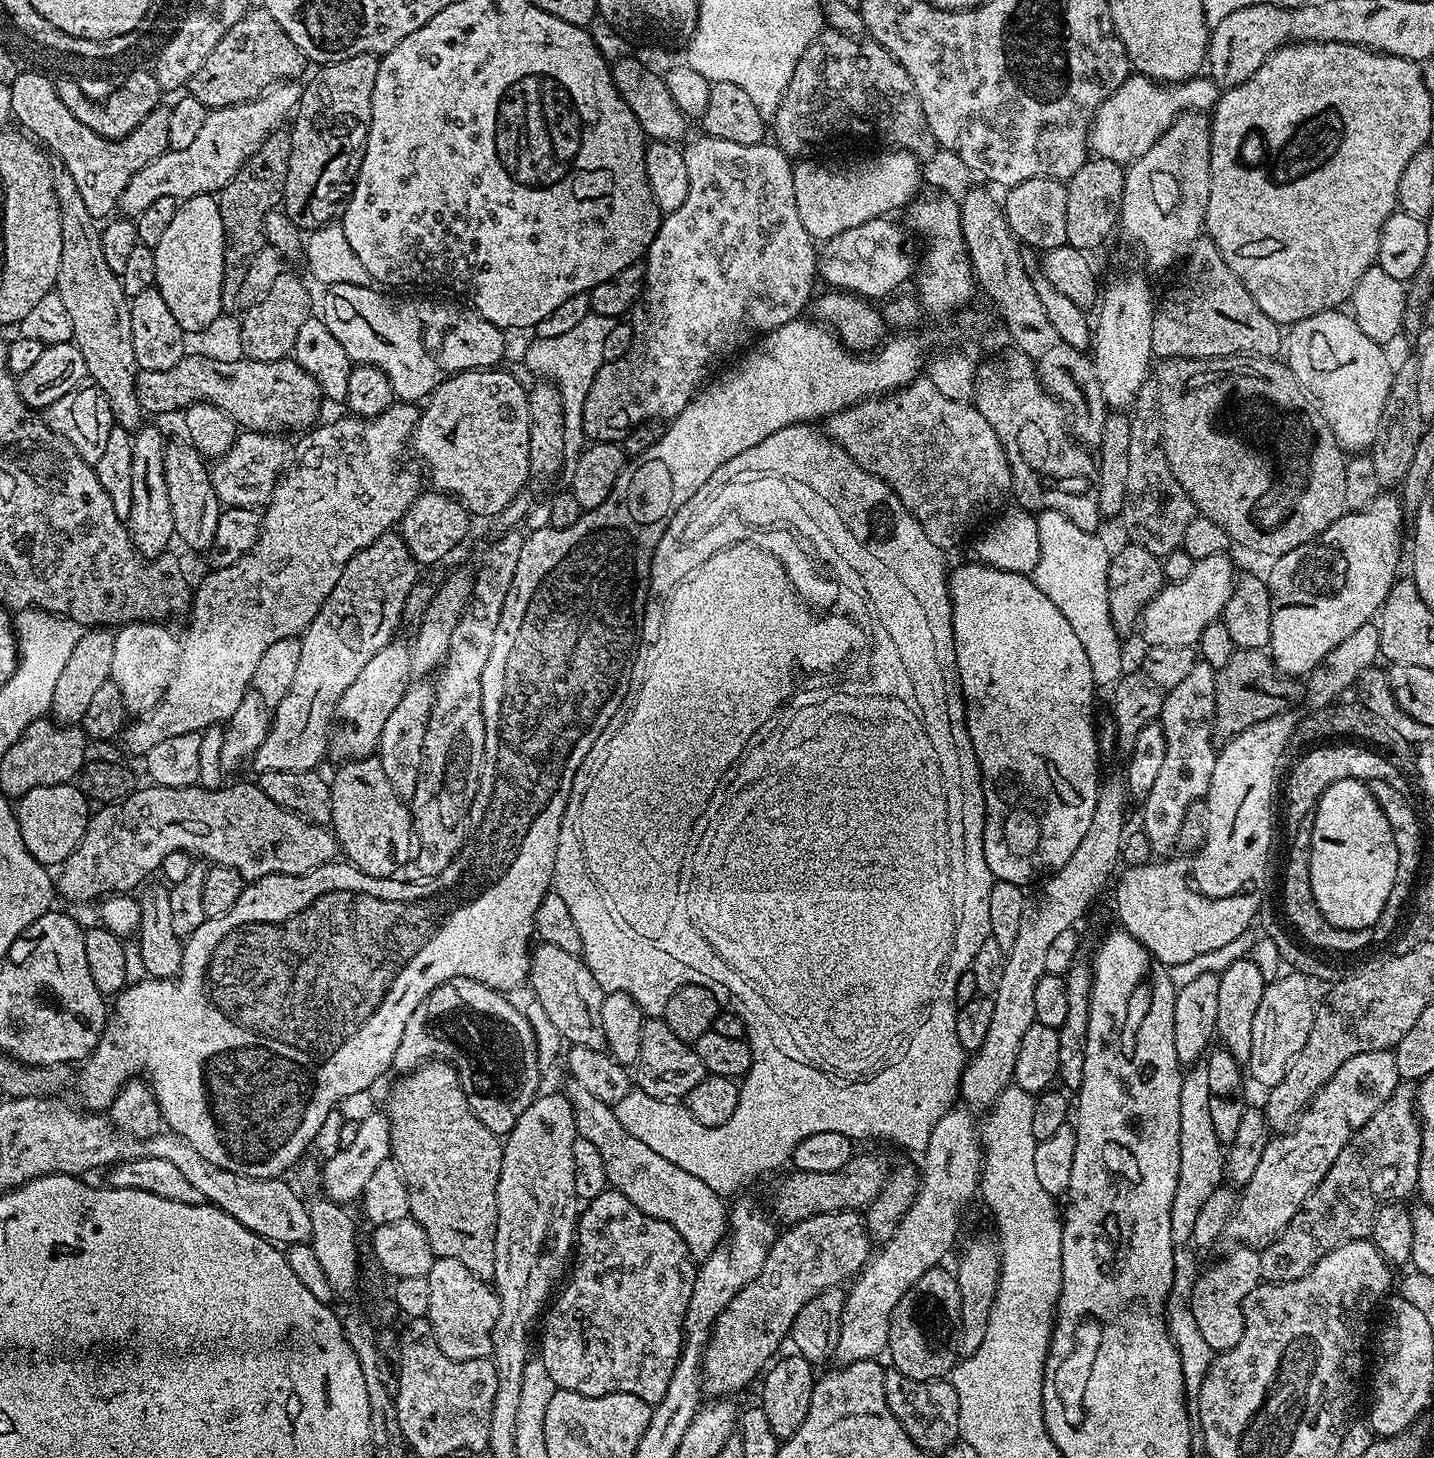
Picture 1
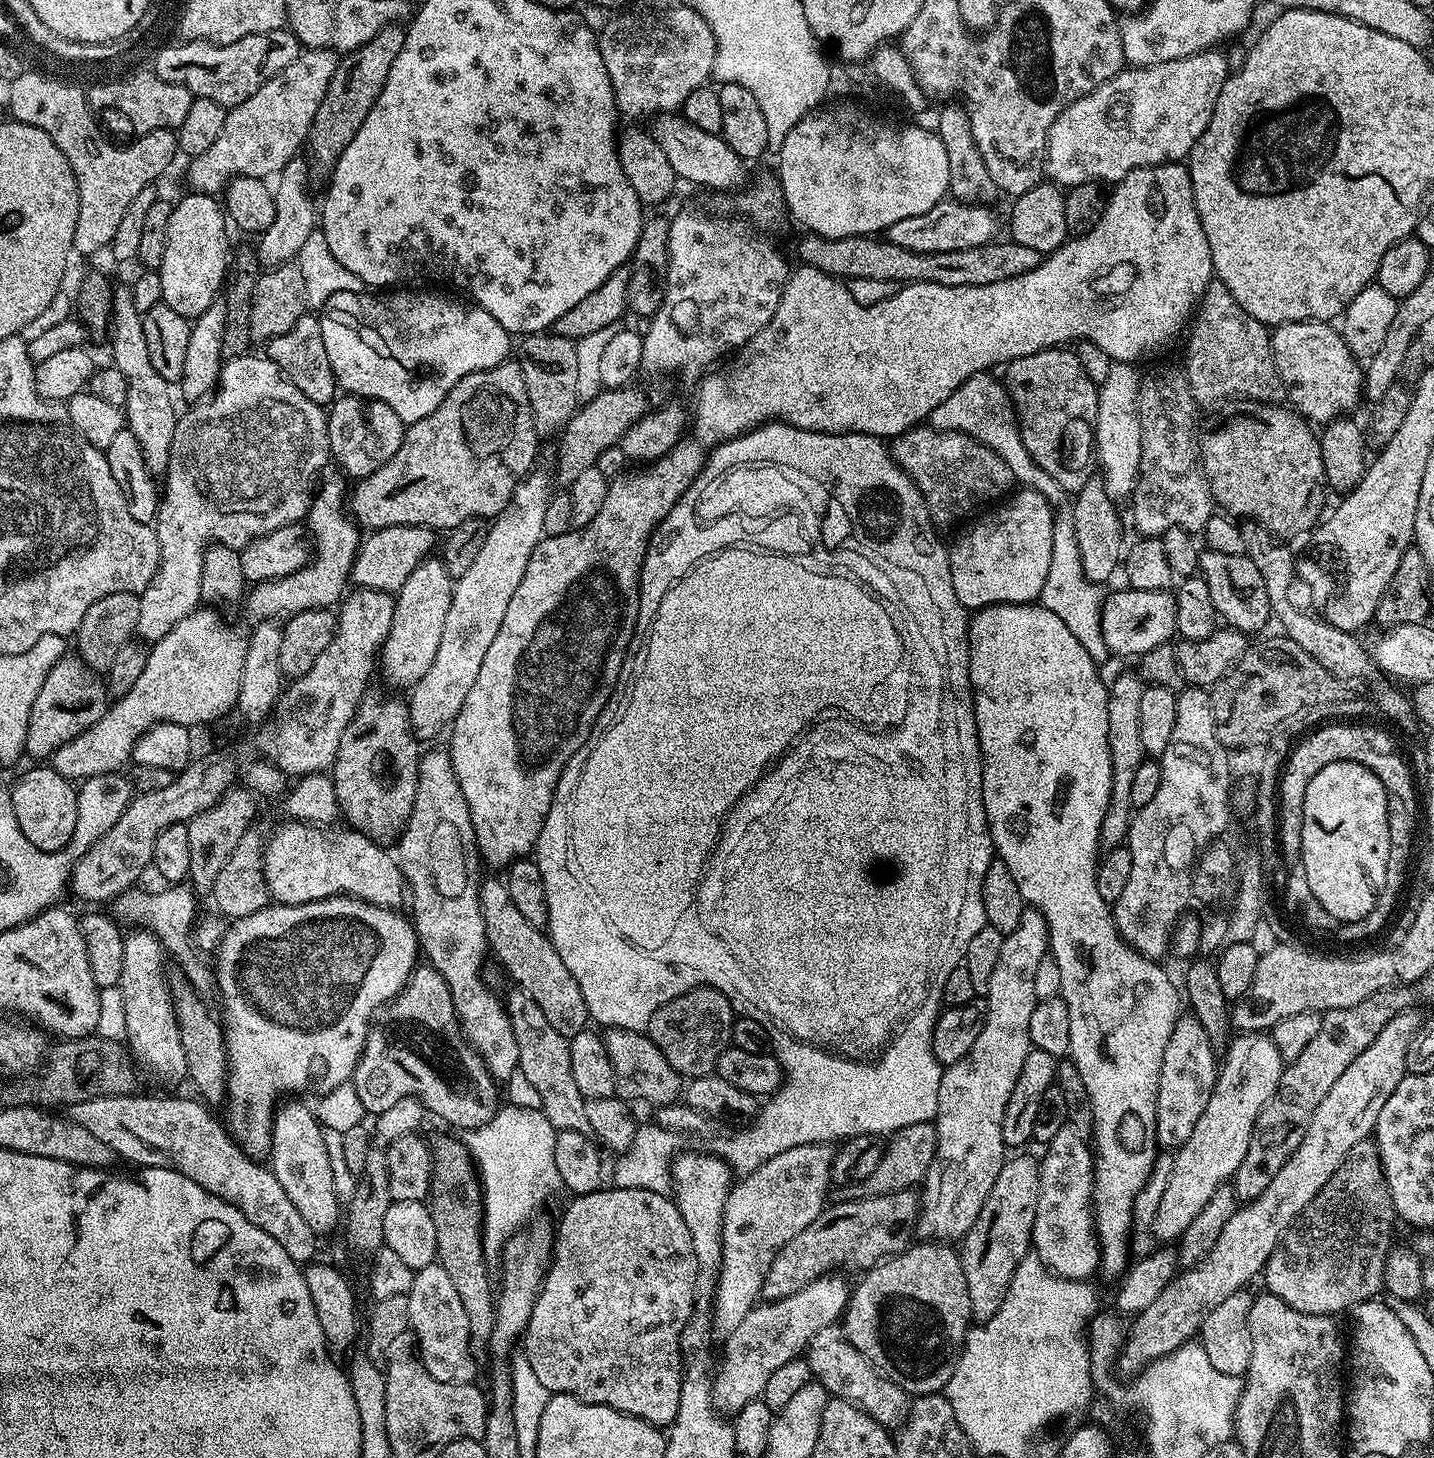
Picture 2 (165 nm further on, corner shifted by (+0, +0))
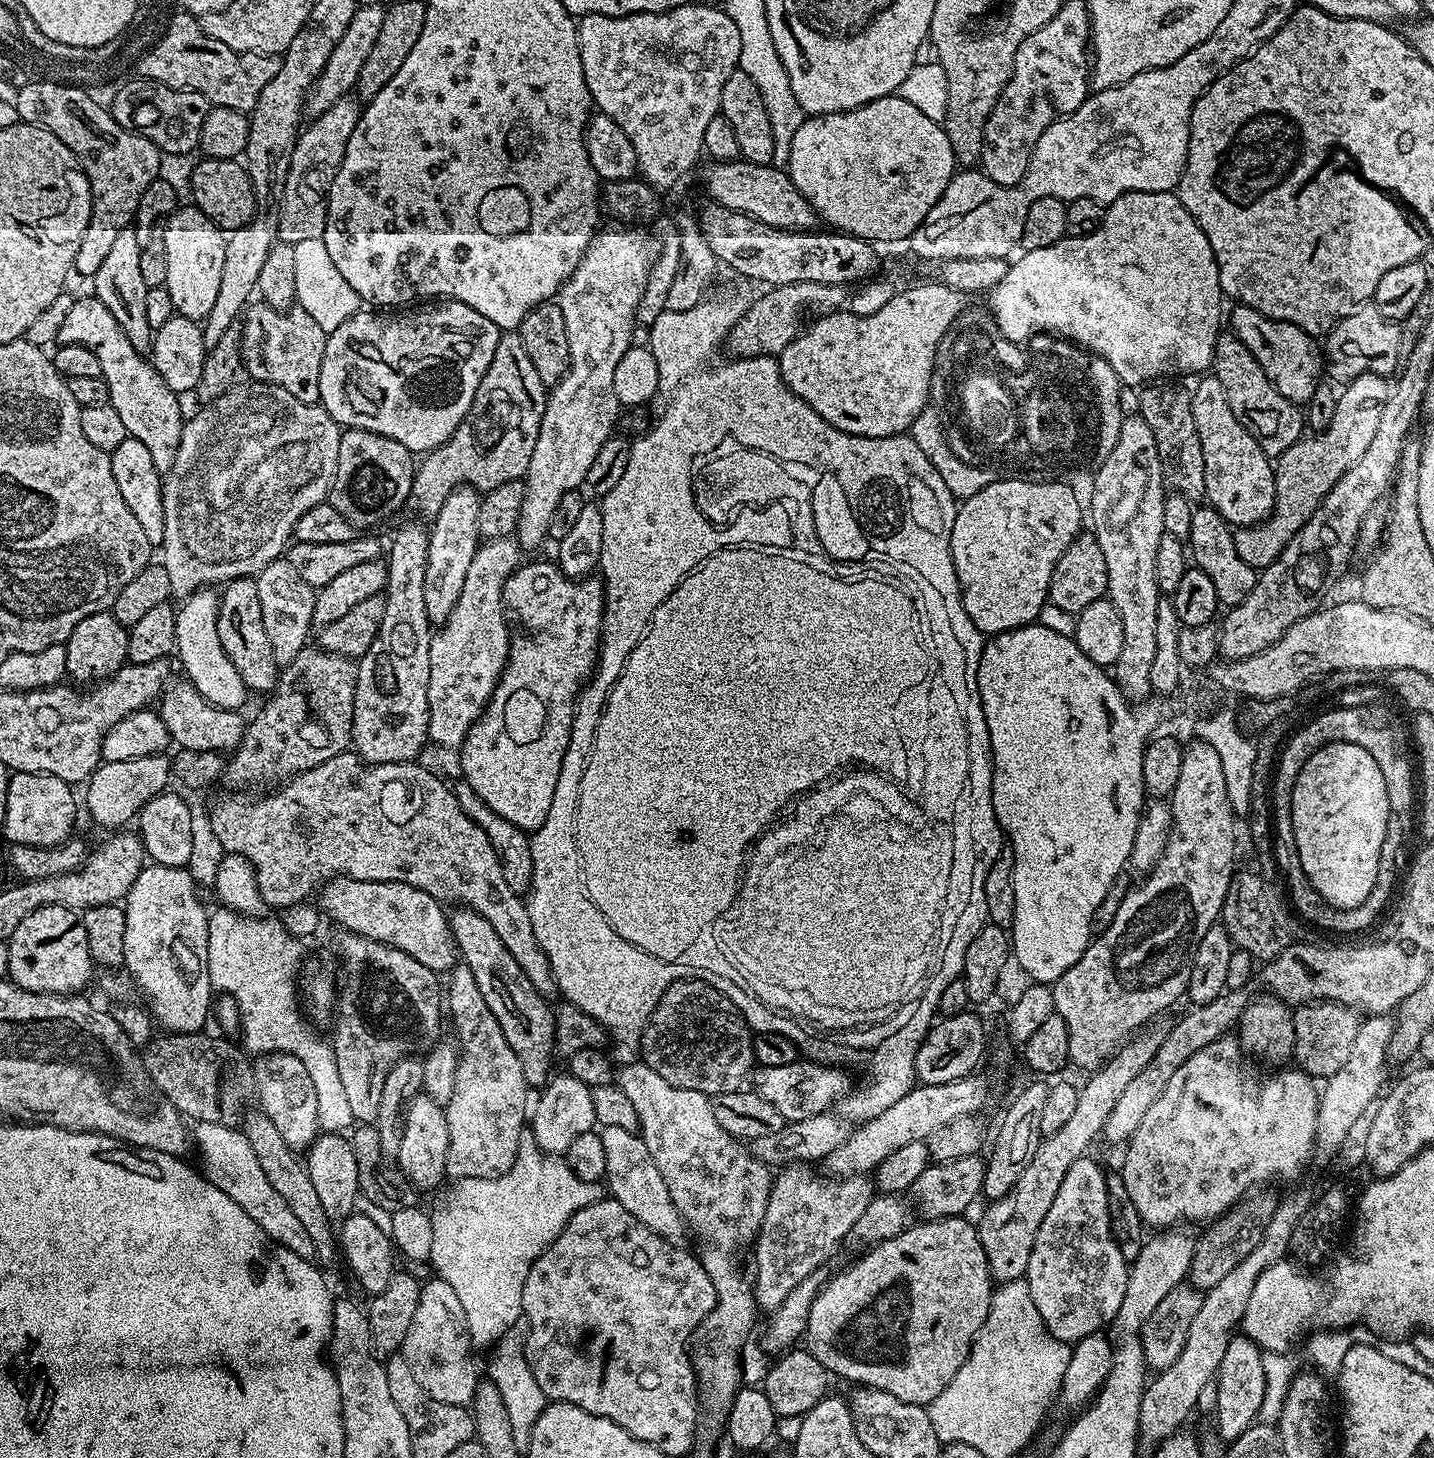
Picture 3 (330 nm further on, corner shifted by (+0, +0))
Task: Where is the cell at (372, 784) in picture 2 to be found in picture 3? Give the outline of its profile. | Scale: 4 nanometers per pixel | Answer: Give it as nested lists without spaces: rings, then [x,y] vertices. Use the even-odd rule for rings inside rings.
[[[404,524],[392,536],[392,545],[386,548],[386,563],[388,567],[388,580],[385,583],[383,598],[386,614],[382,614],[382,626],[378,626],[378,634],[374,642],[370,642],[370,650],[359,657],[356,664],[356,689],[354,690],[354,718],[352,719],[352,748],[357,756],[366,764],[406,764],[417,759],[423,744],[429,743],[428,738],[428,687],[430,686],[430,642],[434,635],[433,625],[428,622],[426,614],[426,558],[430,550],[430,528],[425,524]]]

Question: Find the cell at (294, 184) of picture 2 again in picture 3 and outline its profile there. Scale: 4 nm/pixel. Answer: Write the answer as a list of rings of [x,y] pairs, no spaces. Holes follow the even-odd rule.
[[[346,95],[322,115],[315,117],[312,125],[309,128],[307,125],[297,136],[278,214],[276,234],[279,243],[296,245],[298,242],[307,242],[309,238],[323,237],[328,213],[328,191],[346,154],[346,142],[350,142],[350,134],[354,126],[358,126],[361,111],[361,101]]]

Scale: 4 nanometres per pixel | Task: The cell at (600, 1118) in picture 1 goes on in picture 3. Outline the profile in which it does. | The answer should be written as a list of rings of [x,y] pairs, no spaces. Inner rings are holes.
[[[456,906],[448,916],[448,924],[452,927],[452,937],[456,940],[456,951],[462,957],[462,963],[468,967],[474,982],[478,982],[478,990],[482,990],[482,998],[486,998],[486,1006],[494,1018],[498,1018],[498,1026],[502,1026],[502,1034],[506,1034],[506,1042],[518,1062],[522,1062],[522,1074],[533,1089],[543,1089],[553,1075],[552,1056],[556,1029],[554,1016],[546,1005],[530,978],[522,971],[522,966],[514,962],[510,950],[498,938],[494,926],[482,918],[474,909],[467,906]]]

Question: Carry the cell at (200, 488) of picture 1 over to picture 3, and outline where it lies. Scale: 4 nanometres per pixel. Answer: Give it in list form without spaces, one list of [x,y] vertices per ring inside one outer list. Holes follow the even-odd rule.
[[[240,576],[229,580],[219,593],[220,614],[217,618],[218,635],[222,648],[234,664],[242,682],[249,693],[264,692],[268,694],[276,687],[278,665],[274,658],[274,650],[270,646],[270,638],[266,634],[266,626],[262,622],[262,602],[258,602],[258,586],[250,576]]]

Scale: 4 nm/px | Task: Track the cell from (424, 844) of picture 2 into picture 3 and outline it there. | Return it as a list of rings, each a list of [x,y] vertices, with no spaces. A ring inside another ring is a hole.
[[[462,962],[457,963],[450,973],[450,979],[452,981],[446,984],[446,1012],[447,1015],[448,1012],[452,1015],[452,1024],[456,1027],[455,1039],[458,1041],[460,1061],[456,1067],[454,1094],[450,1094],[450,1102],[443,1105],[446,1126],[450,1126],[448,1176],[452,1178],[473,1176],[482,1179],[500,1176],[510,1170],[511,1164],[515,1162],[520,1137],[525,1135],[530,1086],[522,1074],[522,1062],[518,1062],[514,1050],[510,1050],[506,1034],[502,1034],[502,1026],[498,1026],[498,1018],[490,1014],[486,998],[482,998],[482,990],[478,990],[478,982],[474,982],[468,967]]]

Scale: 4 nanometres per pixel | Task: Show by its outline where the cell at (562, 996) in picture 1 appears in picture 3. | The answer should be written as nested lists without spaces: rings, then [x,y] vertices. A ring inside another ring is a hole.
[[[349,750],[330,758],[330,762],[322,762],[322,766],[314,766],[314,770],[298,773],[297,776],[291,777],[277,788],[280,788],[277,792],[272,792],[269,796],[260,796],[257,800],[251,800],[250,797],[244,796],[248,794],[220,796],[213,802],[212,809],[208,812],[208,824],[212,827],[217,842],[224,847],[223,851],[233,856],[246,858],[252,863],[252,869],[256,872],[258,890],[269,909],[281,908],[281,910],[287,910],[305,903],[312,891],[313,895],[321,885],[337,876],[349,876],[352,880],[406,882],[406,886],[414,886],[418,890],[430,894],[438,901],[456,900],[452,902],[459,902],[461,905],[474,909],[478,914],[482,914],[482,918],[486,918],[486,922],[490,922],[490,926],[494,926],[498,938],[502,938],[506,950],[510,950],[510,954],[514,957],[514,962],[518,962],[518,966],[522,966],[522,971],[526,973],[526,978],[530,978],[534,990],[538,990],[541,996],[545,998],[557,995],[558,989],[552,967],[542,950],[542,946],[538,946],[538,938],[534,938],[534,926],[530,926],[528,905],[522,899],[521,893],[510,890],[510,886],[506,886],[506,878],[502,878],[502,866],[498,862],[498,854],[494,854],[494,846],[490,846],[490,838],[486,838],[486,830],[482,830],[482,826],[478,826],[478,822],[474,822],[461,810],[455,791],[451,787],[447,788],[434,773],[427,772],[420,765],[420,762],[366,764],[356,755],[355,751]]]

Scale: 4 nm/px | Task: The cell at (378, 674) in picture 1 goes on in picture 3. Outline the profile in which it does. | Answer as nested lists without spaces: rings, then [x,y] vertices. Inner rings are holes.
[[[458,486],[442,502],[442,510],[431,521],[428,537],[430,550],[426,558],[426,614],[428,622],[439,626],[450,618],[450,610],[454,610],[454,602],[458,602],[458,594],[462,594],[462,582],[466,582],[466,570],[470,570],[470,562],[474,562],[474,554],[482,543],[478,530],[478,510],[481,493],[474,488]]]

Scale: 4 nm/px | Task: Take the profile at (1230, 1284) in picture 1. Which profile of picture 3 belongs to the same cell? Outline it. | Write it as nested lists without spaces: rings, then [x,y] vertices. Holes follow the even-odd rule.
[[[1233,1335],[1226,1346],[1226,1354],[1216,1371],[1216,1428],[1224,1442],[1237,1440],[1244,1431],[1252,1427],[1262,1406],[1266,1379],[1262,1370],[1262,1350],[1249,1336]]]

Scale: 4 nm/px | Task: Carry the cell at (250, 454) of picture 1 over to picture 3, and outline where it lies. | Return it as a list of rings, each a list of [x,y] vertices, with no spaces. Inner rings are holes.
[[[248,382],[243,386],[237,386],[231,392],[219,396],[217,400],[204,406],[201,412],[196,412],[193,416],[191,413],[184,421],[174,466],[171,472],[163,477],[166,534],[162,545],[162,551],[164,551],[162,563],[166,574],[170,574],[172,596],[185,598],[192,592],[207,589],[209,586],[220,586],[229,580],[236,580],[240,576],[255,578],[260,575],[263,568],[281,559],[293,539],[298,518],[302,518],[302,514],[306,514],[306,510],[327,501],[328,493],[332,490],[332,478],[336,475],[338,466],[338,442],[341,431],[340,425],[334,422],[334,418],[330,418],[328,411],[319,403],[298,402],[298,398],[294,398],[294,394],[286,394],[286,390],[263,382]]]

